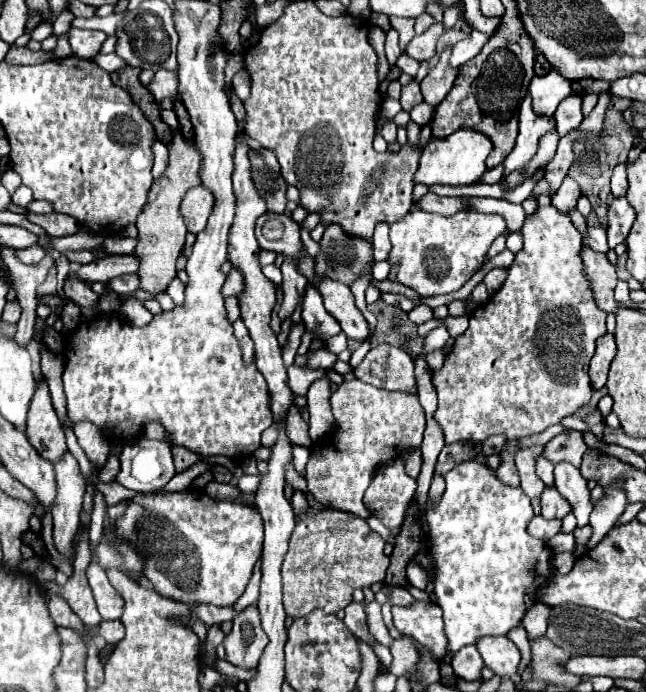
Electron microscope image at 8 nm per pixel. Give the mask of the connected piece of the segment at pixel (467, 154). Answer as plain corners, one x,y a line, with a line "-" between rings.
462,127
456,133
448,135
446,139
432,139
420,157
420,167
414,177
416,183
424,185
452,185
452,187
462,187
462,185
472,185
482,179
482,175
488,171
488,157
492,151
492,141
480,131

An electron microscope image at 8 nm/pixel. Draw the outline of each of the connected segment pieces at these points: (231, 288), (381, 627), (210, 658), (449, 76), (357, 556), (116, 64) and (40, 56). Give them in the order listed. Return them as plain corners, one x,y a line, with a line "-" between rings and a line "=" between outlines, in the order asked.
232,265
232,269
230,269
230,275
228,275
226,283
224,283
224,289
222,289
222,293
224,293
224,297
228,297
228,295
234,295
234,297
238,297
242,291
244,291
244,275
240,273
240,269
238,269
236,265
=
372,601
372,603
366,607
366,615
368,615
368,627
370,627
372,637
374,637
378,643
382,643
382,645
390,647
390,645
394,643
394,639
392,639
392,635
390,635
388,627
386,627
386,625
384,625
384,621
382,621
380,605
378,605
376,601
=
208,627
208,633
206,633
206,641
204,641
204,649
206,649
206,665
216,669
214,667
214,659
216,659
216,647
222,645
224,641
224,633
220,631
220,627
=
446,48
440,55
438,63
428,71
428,75
422,81
422,95
428,105
434,109
440,105
440,101
446,97
446,93
452,89
458,71
456,67
450,67
450,55
452,48
=
336,509
312,511
308,517
298,519
282,563
284,611
292,619
306,617
314,609
336,615
352,601
356,587
362,589
384,581
386,569
388,557
384,555
384,539
370,531
364,519
=
98,53
98,55
94,57
94,61
109,73
127,66
125,61
116,55
116,53
106,55
=
22,47
22,49
10,49
6,55
6,61
10,65
38,65
38,63
48,61
50,57
52,57
50,53
44,53
44,51
34,53
34,51

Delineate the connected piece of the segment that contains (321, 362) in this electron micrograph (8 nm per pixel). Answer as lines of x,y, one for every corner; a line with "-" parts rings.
316,349
316,351
310,351
310,353
306,355
306,359
308,359
308,363
306,363
308,369
312,369
312,367
330,369
330,367
334,365
334,361
336,361
336,355
330,353
328,349

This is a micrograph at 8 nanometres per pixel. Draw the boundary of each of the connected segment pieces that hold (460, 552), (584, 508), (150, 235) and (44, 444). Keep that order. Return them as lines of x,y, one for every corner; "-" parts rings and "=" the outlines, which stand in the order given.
476,459
458,463
446,473
446,489
436,505
426,501
426,541
434,559
434,597
444,611
448,633
448,649
458,651
464,645
474,645
486,635
508,635
514,627
522,627
526,611
536,605
538,589
552,577
552,549
546,541
528,533
528,523
534,517
530,497
520,487
504,485
496,473
=
556,463
554,489
570,501
570,505
574,507
574,515
578,519
578,527
584,527
588,523
592,503
590,503
590,491
586,487
586,479
580,475
580,471
568,463
=
174,131
174,141
168,149
170,149
168,169
164,171
162,179
154,181
150,195
148,195
148,203
144,205
144,209
136,221
140,243
134,253
140,253
144,257
144,261
138,269
138,275
140,275
142,289
148,293
164,291
168,287
168,283
172,281
172,277
176,275
176,259
182,251
184,237
188,233
178,207
180,207
180,201
186,195
186,191
200,185
200,177
198,177
200,153
196,153
196,147
192,143
188,143
180,135
180,131
=
46,379
36,381
36,391
30,401
26,429
24,429
30,445
40,453
40,457
48,461
56,461
66,451
66,439
62,433
60,419
54,411
50,389

